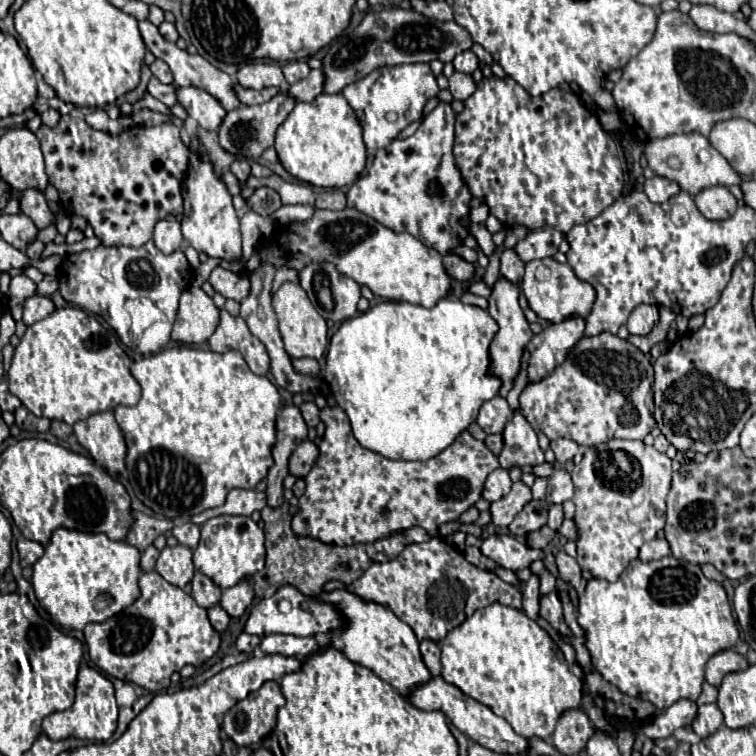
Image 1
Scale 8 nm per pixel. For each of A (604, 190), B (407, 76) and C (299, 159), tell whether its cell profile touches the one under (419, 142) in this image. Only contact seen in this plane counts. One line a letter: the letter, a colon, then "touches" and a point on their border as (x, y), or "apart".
A: touches (455, 160)
B: touches (385, 146)
C: touches (354, 181)

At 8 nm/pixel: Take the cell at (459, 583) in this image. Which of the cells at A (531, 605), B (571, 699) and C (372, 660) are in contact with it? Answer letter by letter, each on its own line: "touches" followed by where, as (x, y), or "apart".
A: touches (521, 598)
B: touches (475, 611)
C: touches (388, 608)

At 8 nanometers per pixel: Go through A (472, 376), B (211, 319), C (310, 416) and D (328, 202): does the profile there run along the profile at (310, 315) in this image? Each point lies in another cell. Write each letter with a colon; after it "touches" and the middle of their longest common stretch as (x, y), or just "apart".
A: touches (326, 348)
B: apart
C: apart
D: apart

